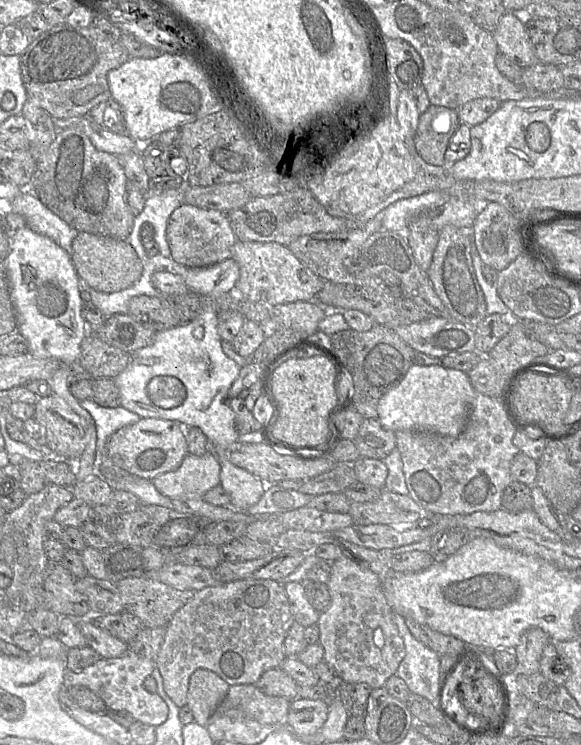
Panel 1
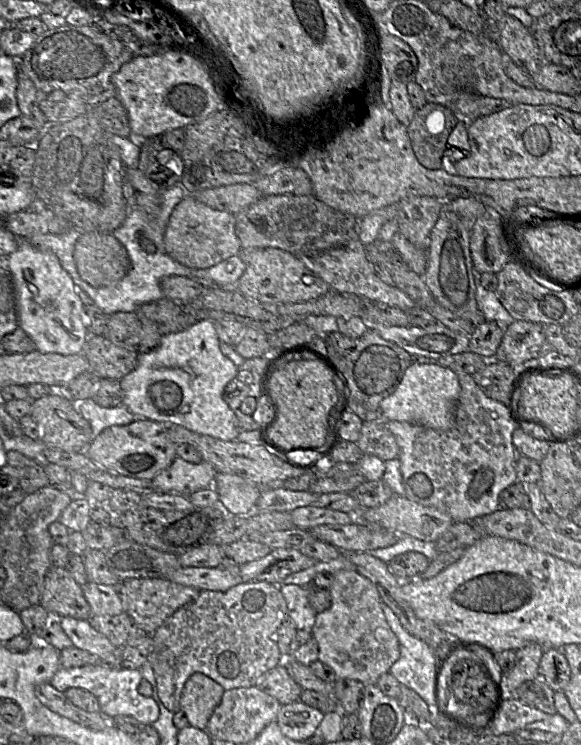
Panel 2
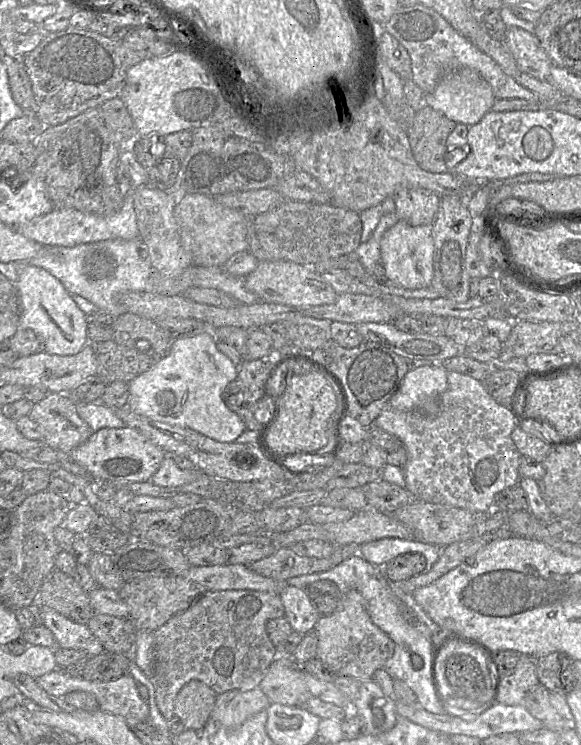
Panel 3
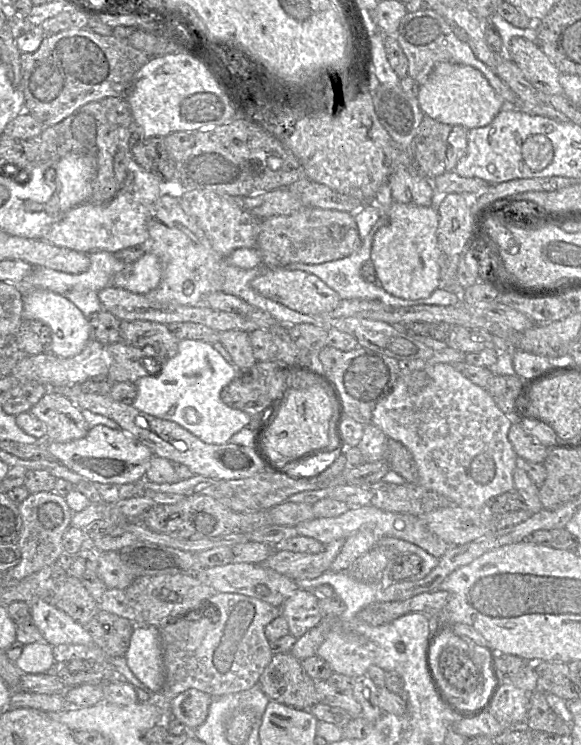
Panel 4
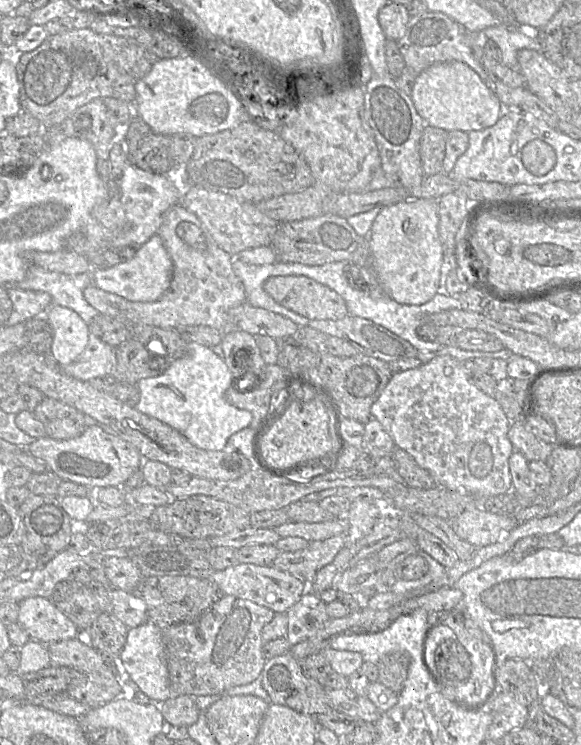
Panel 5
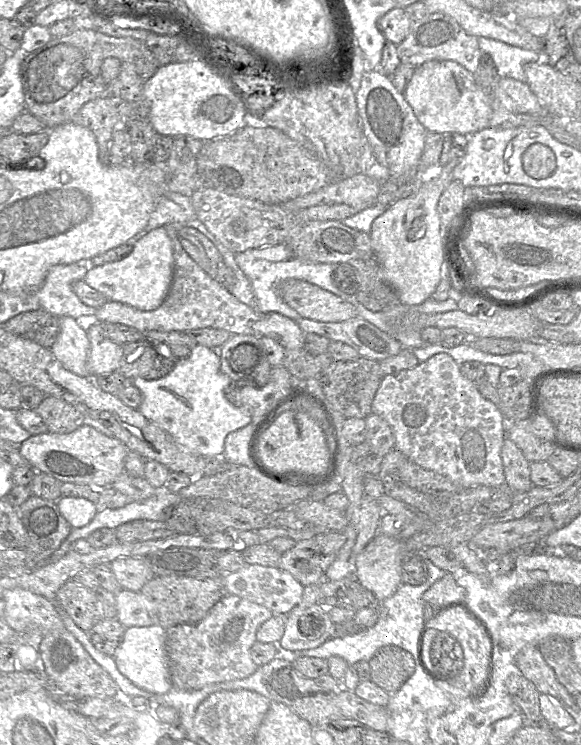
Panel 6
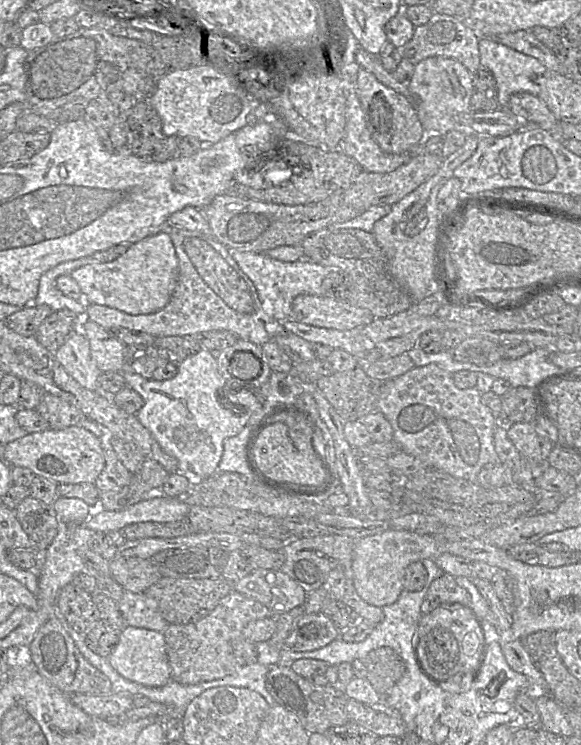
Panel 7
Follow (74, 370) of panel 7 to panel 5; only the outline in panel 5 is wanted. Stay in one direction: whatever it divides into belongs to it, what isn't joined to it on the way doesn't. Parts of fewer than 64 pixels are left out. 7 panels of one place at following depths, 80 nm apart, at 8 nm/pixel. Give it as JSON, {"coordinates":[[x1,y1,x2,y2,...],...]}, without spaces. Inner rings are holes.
{"coordinates":[[53,303,43,315,53,331,50,356,61,367,70,364,87,346,89,325,75,311]]}

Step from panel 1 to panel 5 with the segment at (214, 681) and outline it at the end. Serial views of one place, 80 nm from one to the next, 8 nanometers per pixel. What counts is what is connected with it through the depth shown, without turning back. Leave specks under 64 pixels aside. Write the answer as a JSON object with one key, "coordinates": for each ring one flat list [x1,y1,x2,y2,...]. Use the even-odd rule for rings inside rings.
{"coordinates":[[180,695,176,698,169,698,159,704,162,715,168,726,189,727,199,719,199,707,196,697,192,695]]}

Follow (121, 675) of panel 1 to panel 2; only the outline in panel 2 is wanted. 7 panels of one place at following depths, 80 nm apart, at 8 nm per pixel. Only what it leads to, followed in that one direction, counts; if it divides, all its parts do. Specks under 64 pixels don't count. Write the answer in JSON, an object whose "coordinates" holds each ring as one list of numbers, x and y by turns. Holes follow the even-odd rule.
{"coordinates":[[87,664,83,667,60,668,50,680,50,684,60,692,69,688,83,688,92,693,98,700,100,712,109,717,127,715,144,725,152,725,160,715,160,710,152,696,143,696,138,691,142,680,139,669,107,668,99,664]]}

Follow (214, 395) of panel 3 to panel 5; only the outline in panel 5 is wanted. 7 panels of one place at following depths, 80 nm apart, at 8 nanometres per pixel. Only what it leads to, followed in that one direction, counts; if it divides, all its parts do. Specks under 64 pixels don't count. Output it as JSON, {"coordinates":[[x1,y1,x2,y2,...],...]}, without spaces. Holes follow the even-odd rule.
{"coordinates":[[188,342,187,354,182,358,170,362,162,374,143,378,136,385,140,392,139,401,135,406,138,411,174,428,193,445,201,449,212,451,223,450,228,438,235,432,248,427,252,421,250,411,240,409,225,399,226,390,233,386,233,376,225,361,210,347,196,342]]}

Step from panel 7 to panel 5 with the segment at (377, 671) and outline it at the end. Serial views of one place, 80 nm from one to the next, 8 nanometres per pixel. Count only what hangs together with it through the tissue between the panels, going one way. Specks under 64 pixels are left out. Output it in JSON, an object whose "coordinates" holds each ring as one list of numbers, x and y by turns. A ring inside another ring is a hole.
{"coordinates":[[394,651,383,655,375,664,378,668,378,682,399,693,408,676,411,655,407,651]]}

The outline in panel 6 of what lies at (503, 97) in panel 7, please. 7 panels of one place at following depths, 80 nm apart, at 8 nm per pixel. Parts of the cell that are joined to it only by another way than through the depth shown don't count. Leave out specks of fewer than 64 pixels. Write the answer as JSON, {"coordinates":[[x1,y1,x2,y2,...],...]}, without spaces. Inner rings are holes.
{"coordinates":[[478,37,478,45,483,54,489,55,500,78,513,78,526,82,525,65,542,61,542,54,509,45,499,40]]}

